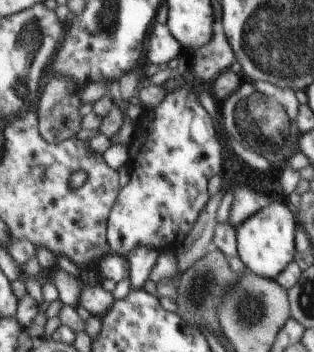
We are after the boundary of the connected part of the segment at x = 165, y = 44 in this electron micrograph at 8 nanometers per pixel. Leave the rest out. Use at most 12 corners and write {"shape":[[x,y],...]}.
{"shape":[[156,23],[146,58],[168,63],[185,52],[168,24]]}

